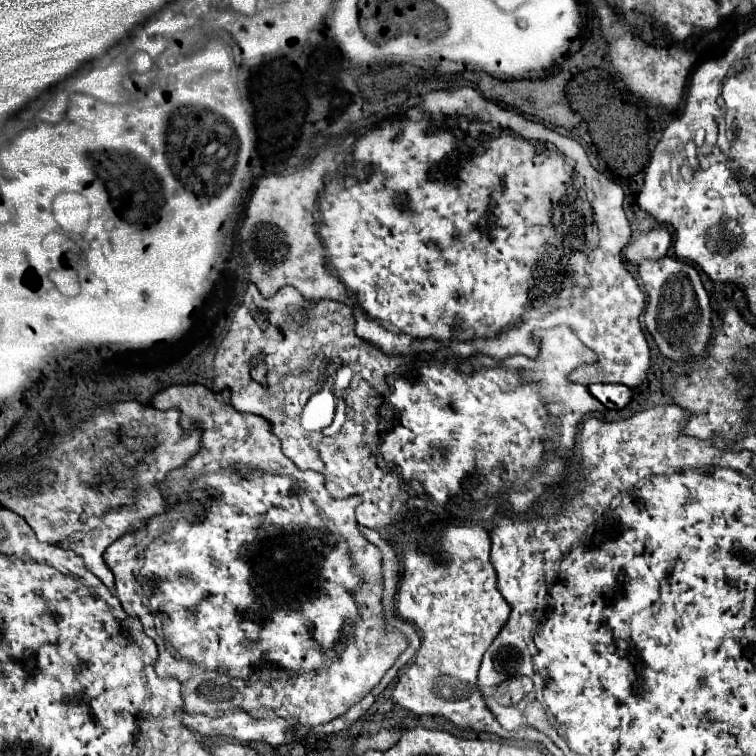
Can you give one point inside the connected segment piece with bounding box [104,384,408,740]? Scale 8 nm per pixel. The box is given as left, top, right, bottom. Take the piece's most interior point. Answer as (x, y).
(272, 610)

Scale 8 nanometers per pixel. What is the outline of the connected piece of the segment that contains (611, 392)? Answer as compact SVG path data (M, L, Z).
M592 384L588 390L610 410L620 410L632 400L632 390L622 384Z

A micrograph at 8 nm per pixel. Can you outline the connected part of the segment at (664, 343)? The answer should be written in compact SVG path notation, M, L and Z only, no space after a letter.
M666 256L662 260L642 262L638 272L648 294L644 322L660 354L676 364L702 358L706 344L712 336L712 308L694 266Z

